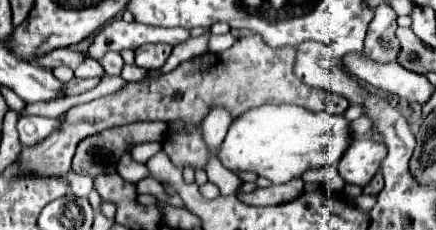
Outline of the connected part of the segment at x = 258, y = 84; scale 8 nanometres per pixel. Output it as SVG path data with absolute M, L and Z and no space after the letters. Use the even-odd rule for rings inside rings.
M257 34L243 36L223 54L209 52L197 56L179 64L169 74L125 84L115 94L67 110L67 120L57 132L53 132L35 148L23 148L19 156L21 170L39 176L65 176L71 168L71 158L81 138L139 120L181 120L189 124L201 124L209 110L217 106L223 106L231 114L231 118L239 118L251 108L281 102L299 104L315 112L325 110L331 114L343 114L347 110L349 102L343 96L333 96L331 92L321 92L319 88L309 88L307 84L303 84L293 74L293 64L295 48L269 48L269 44L265 44ZM123 118L129 122L123 122Z

